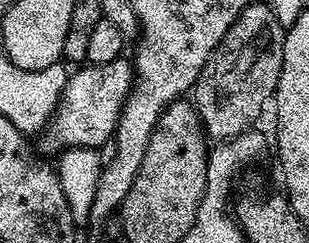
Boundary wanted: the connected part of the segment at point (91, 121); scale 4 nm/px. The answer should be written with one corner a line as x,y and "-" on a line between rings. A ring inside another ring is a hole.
121,57
109,63
80,65
69,74
60,103
50,120
52,139
60,149
91,147
98,149
115,136
120,110
128,100
134,82
134,67

